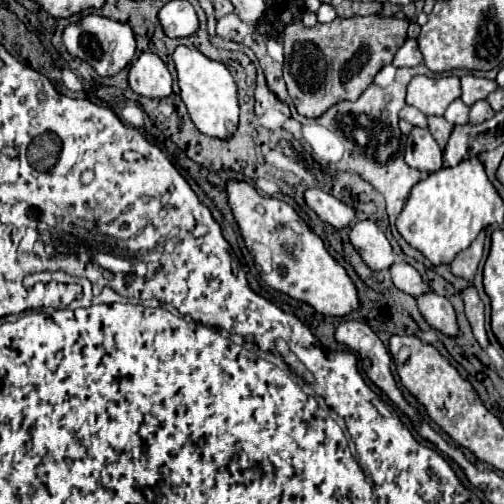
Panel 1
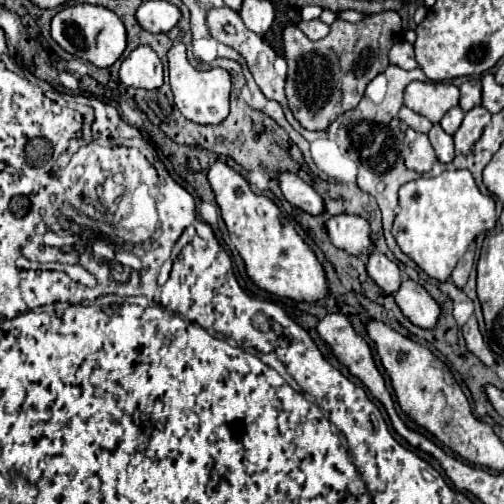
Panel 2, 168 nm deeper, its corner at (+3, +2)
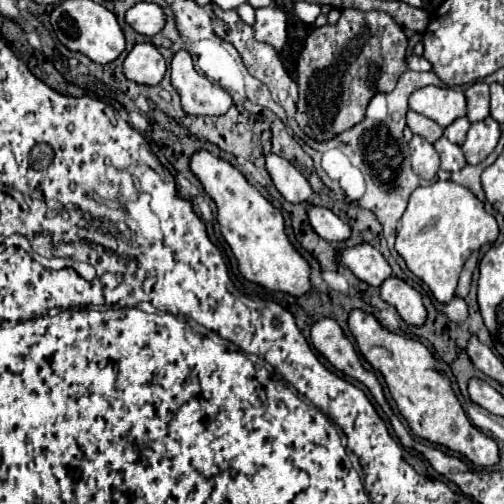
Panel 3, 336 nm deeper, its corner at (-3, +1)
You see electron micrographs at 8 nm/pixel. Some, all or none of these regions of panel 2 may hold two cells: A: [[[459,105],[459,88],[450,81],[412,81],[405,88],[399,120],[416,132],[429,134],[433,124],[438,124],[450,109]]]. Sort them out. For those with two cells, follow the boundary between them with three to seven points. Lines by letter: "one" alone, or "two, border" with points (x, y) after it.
A: two, border (403, 105), (420, 113), (432, 124)

